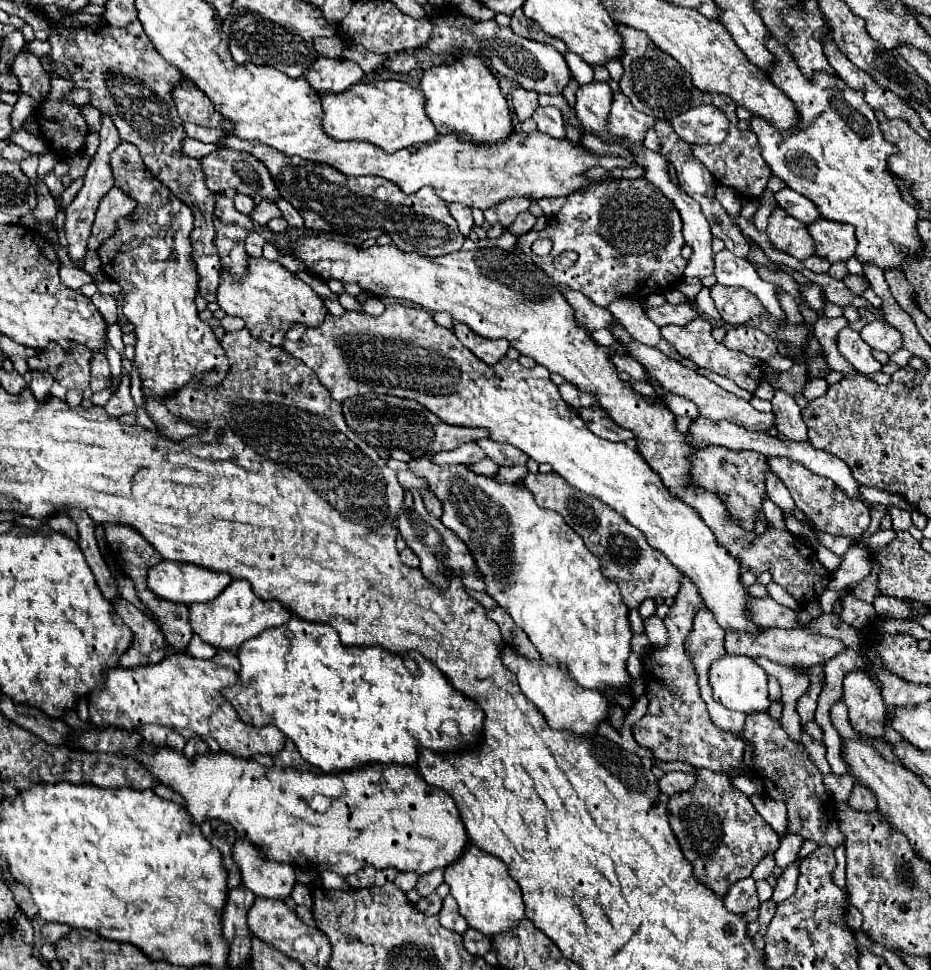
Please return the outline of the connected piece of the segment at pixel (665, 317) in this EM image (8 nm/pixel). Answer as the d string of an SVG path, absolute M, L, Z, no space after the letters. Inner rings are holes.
M664 304L658 308L652 306L644 306L644 314L656 324L656 326L668 326L668 324L686 324L692 318L698 318L700 314L696 312L696 308L692 306L672 306L672 304Z

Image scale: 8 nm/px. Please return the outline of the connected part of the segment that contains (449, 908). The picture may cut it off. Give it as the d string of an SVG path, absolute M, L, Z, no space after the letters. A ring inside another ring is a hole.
M446 896L444 898L442 910L440 910L440 922L442 922L444 928L454 930L454 932L460 932L460 934L464 934L468 930L468 922L464 922L464 918L460 916L458 906L456 906L456 900L452 896Z

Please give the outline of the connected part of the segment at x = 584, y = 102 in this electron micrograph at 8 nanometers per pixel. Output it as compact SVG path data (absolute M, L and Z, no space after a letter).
M588 82L576 92L576 116L584 124L584 130L598 136L602 142L610 144L612 140L604 134L604 122L608 116L608 104L612 98L612 90L606 82Z

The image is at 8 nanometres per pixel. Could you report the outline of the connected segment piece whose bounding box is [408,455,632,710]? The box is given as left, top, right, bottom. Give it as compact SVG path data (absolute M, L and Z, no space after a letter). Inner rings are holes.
M424 455L422 458L412 458L412 460L408 462L408 470L428 482L430 492L442 502L442 508L444 508L442 518L440 518L442 524L444 524L446 528L450 528L450 530L470 548L470 552L472 552L472 556L474 556L480 572L482 572L484 576L490 576L490 582L494 582L494 586L488 586L488 594L490 594L490 596L514 618L514 622L528 634L530 642L538 648L538 652L542 654L542 658L544 658L548 664L560 664L560 666L564 666L564 668L568 670L568 678L572 678L572 680L578 682L580 686L584 686L584 688L594 688L594 690L600 690L600 692L608 694L608 698L614 700L614 702L610 702L612 706L614 706L614 704L620 704L622 708L628 710L628 708L632 706L632 696L630 696L630 692L628 692L630 676L628 676L628 672L626 672L626 660L628 660L628 656L630 656L630 640L632 640L630 622L628 622L628 606L624 604L622 594L620 594L616 582L604 578L604 574L602 574L602 570L600 570L600 560L586 548L584 540L582 540L570 526L566 526L564 518L562 518L558 512L554 512L554 510L540 508L540 506L536 504L536 500L534 500L534 494L532 494L530 490L526 490L526 486L508 484L508 482L498 482L498 480L494 478L494 474L490 474L490 476L486 476L486 474L476 474L476 472L474 472L470 466L466 466L466 464L442 464L442 466L440 466L440 464L434 464L429 455ZM488 544L490 544L490 560L484 556L484 546L488 546Z

